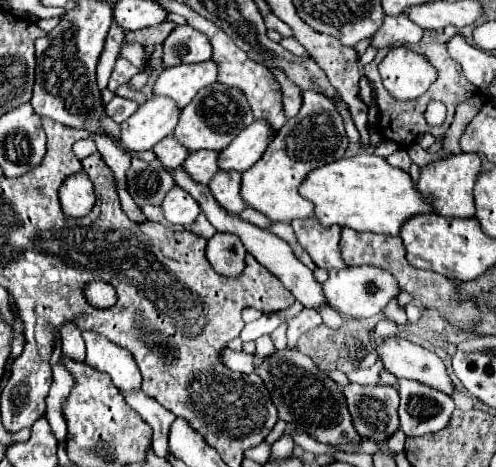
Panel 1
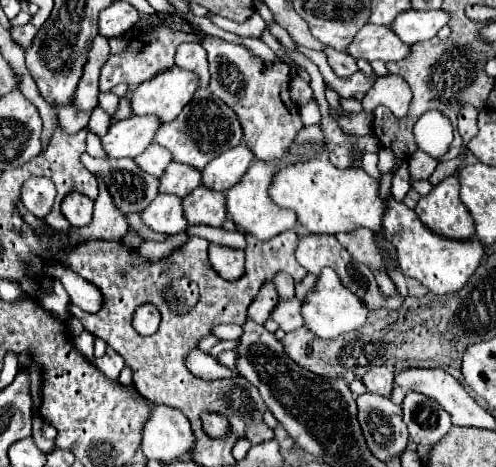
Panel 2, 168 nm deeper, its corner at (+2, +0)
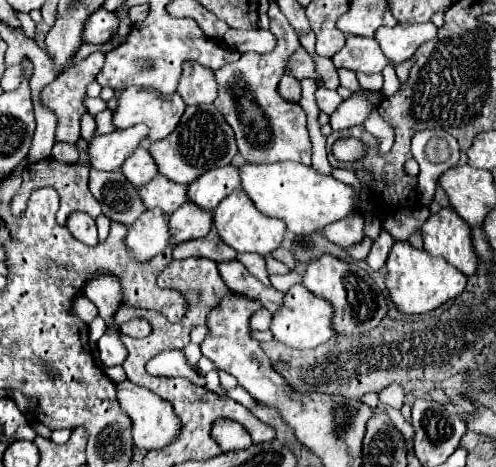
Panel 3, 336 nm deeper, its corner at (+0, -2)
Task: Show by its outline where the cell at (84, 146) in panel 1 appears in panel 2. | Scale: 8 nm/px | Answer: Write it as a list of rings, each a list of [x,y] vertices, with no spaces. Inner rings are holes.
[[[85,152],[81,162],[91,174],[105,182],[115,206],[123,214],[143,212],[157,196],[157,178],[141,172],[141,168],[131,158],[91,158]]]

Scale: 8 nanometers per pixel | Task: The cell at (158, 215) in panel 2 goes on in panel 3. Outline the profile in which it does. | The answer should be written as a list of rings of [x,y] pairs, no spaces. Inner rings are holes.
[[[159,208],[145,210],[135,224],[129,226],[127,246],[135,260],[149,260],[167,248],[167,216]]]

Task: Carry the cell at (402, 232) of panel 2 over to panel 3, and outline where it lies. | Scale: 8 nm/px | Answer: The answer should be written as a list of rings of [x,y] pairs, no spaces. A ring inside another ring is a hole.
[[[395,240],[389,258],[387,258],[387,290],[393,304],[407,314],[423,314],[435,310],[443,302],[459,296],[465,290],[467,276],[447,264],[443,258],[435,258],[425,250],[411,248],[407,240]]]

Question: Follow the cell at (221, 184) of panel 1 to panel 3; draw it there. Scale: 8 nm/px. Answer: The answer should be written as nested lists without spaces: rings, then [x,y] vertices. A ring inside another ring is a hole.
[[[185,202],[175,214],[169,216],[169,224],[171,244],[203,238],[211,230],[211,212],[203,212],[203,208],[195,208],[195,204]]]

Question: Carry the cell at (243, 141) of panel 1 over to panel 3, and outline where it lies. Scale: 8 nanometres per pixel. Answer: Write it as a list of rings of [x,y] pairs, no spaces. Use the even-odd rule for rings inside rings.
[[[227,164],[227,168],[215,168],[205,172],[199,180],[189,186],[189,200],[203,210],[213,210],[225,196],[237,190],[239,184],[239,166]]]

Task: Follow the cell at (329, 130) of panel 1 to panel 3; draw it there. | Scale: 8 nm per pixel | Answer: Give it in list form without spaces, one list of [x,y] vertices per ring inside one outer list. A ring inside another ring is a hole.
[[[241,188],[231,192],[213,210],[213,222],[215,222],[215,228],[217,228],[219,236],[221,236],[221,240],[225,244],[229,244],[231,248],[235,248],[237,252],[257,252],[257,254],[267,256],[275,248],[279,248],[283,244],[285,234],[287,234],[287,226],[283,224],[283,220],[263,216],[263,212],[259,212],[255,208],[255,204],[251,204],[251,198]]]

